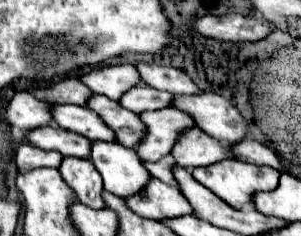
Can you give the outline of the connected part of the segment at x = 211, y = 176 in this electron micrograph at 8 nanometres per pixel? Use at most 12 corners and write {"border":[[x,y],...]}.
{"border":[[223,159],[195,167],[193,177],[233,209],[255,191],[271,191],[269,165]]}

